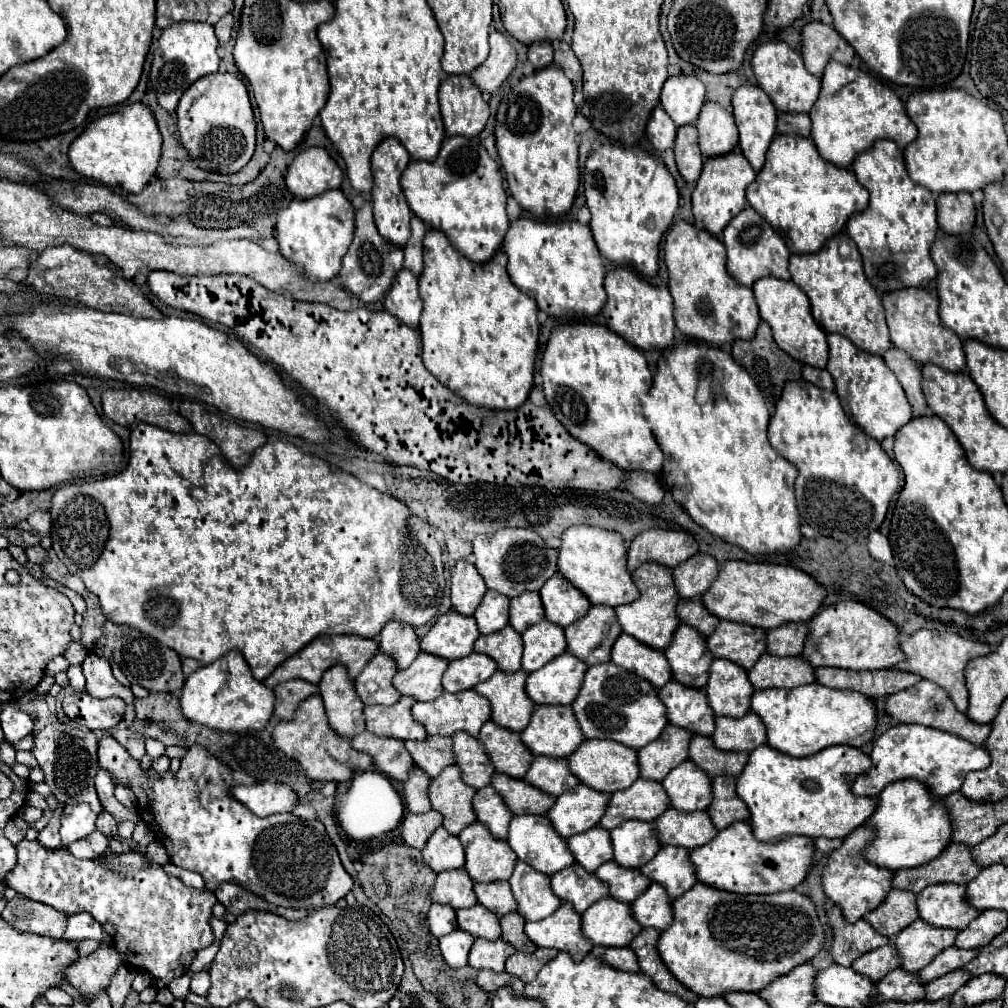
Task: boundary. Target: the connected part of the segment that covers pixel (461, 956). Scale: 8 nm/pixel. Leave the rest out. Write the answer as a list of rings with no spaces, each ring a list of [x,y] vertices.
[[[454,929],[450,935],[440,937],[440,953],[446,961],[446,965],[450,965],[450,969],[462,969],[468,963],[468,951],[474,943],[474,937],[466,931]]]

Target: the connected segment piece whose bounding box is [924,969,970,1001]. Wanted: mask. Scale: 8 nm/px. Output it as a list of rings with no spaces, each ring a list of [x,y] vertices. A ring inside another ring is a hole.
[[[960,969],[946,973],[944,977],[938,977],[938,979],[924,985],[924,1001],[940,1001],[940,999],[952,997],[952,993],[958,987],[962,987],[968,979],[970,979],[970,975]]]

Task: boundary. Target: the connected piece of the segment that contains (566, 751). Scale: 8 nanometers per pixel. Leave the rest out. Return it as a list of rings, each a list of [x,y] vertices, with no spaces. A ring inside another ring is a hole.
[[[544,705],[534,709],[520,739],[536,757],[546,755],[564,759],[576,751],[584,735],[570,705]]]

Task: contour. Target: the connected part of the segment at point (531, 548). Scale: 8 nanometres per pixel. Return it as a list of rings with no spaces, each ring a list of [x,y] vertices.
[[[500,529],[494,535],[478,535],[472,541],[474,565],[488,589],[494,589],[508,599],[524,591],[540,591],[542,585],[556,573],[556,551],[548,549],[542,537],[532,529]]]

